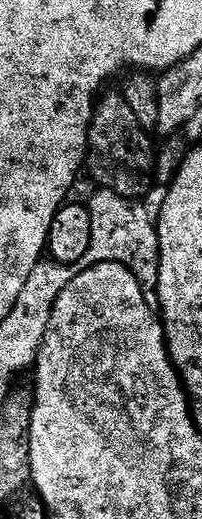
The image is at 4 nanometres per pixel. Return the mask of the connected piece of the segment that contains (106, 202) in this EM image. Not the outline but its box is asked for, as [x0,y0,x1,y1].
[88,189,160,307]

